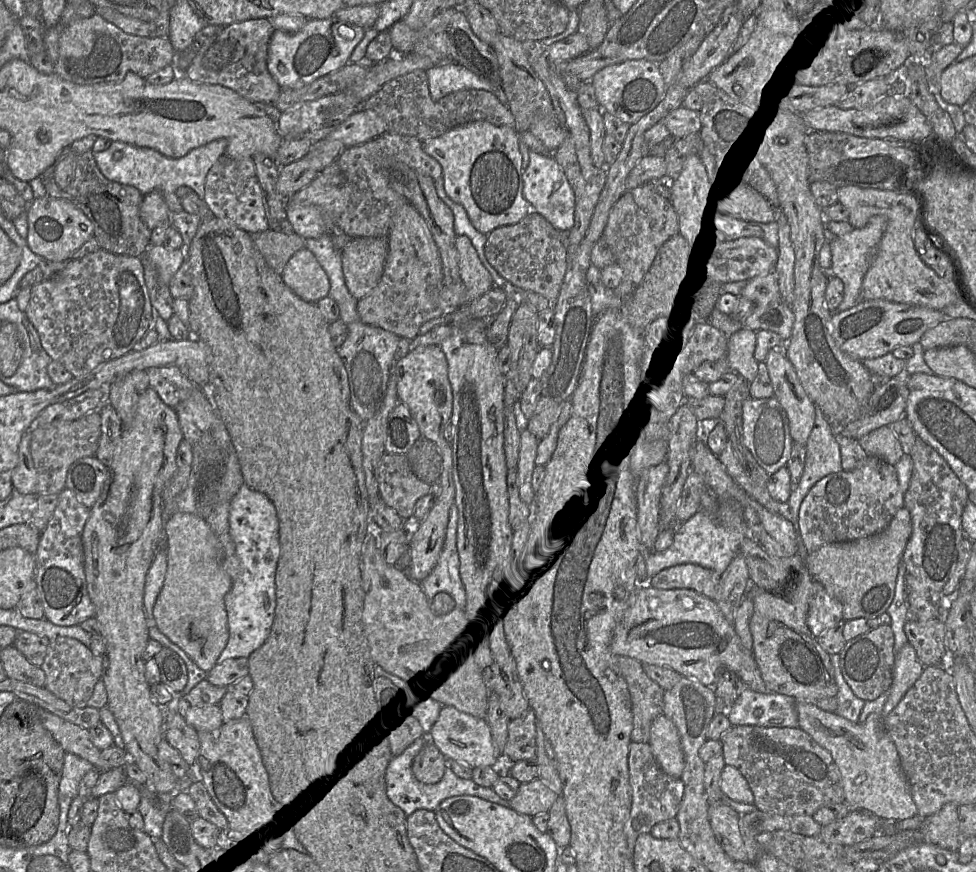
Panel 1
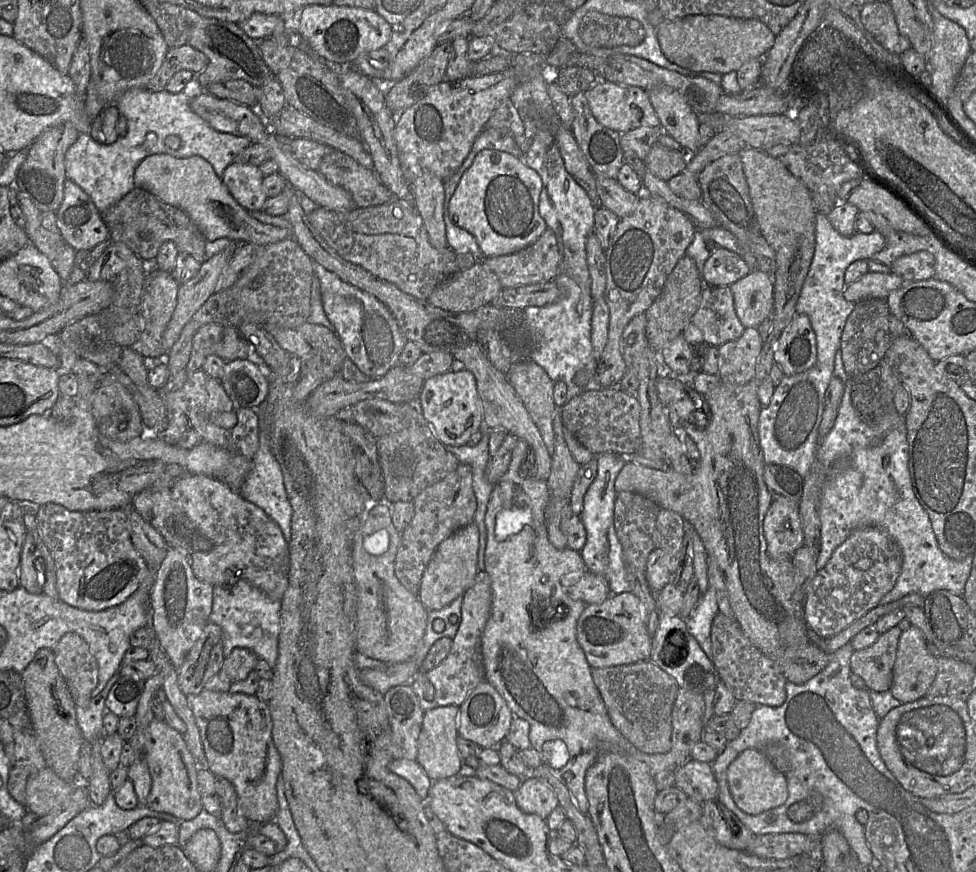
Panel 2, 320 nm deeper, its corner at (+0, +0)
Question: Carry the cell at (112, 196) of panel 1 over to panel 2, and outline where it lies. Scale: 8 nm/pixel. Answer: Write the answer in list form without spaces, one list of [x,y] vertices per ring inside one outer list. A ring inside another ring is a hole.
[[[133,188],[114,205],[102,212],[104,223],[112,242],[124,243],[144,261],[155,261],[161,245],[167,241],[175,243],[178,252],[185,252],[203,263],[206,256],[206,239],[190,217],[181,209],[164,203],[157,196]]]

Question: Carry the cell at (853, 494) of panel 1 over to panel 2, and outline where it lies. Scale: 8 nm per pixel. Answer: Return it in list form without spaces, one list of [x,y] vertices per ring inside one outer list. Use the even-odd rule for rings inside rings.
[[[875,525],[853,530],[833,551],[826,565],[817,571],[809,585],[804,600],[804,620],[808,628],[826,639],[867,614],[894,587],[901,573],[902,562],[902,550],[886,530]],[[862,557],[872,560],[868,570],[854,567]]]

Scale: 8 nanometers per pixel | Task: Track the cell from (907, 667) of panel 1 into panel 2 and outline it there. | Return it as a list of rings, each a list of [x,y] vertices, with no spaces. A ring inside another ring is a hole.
[[[912,625],[902,631],[893,668],[892,695],[901,703],[910,703],[924,697],[937,675],[937,658],[930,654],[922,631]]]

